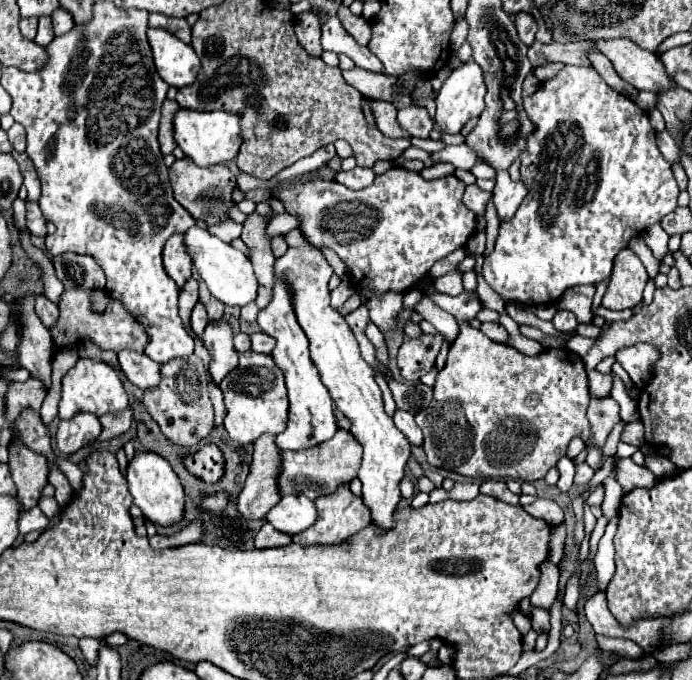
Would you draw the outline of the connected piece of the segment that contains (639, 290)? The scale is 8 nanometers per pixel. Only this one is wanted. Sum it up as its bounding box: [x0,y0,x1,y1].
[601,249,649,311]

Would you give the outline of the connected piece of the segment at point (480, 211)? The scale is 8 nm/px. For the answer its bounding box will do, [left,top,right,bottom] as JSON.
[463,185,491,215]

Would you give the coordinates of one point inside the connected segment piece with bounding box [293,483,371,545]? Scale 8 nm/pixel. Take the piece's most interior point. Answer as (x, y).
(342, 514)

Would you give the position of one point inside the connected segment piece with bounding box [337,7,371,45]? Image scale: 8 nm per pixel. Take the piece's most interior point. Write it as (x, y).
(360, 28)

